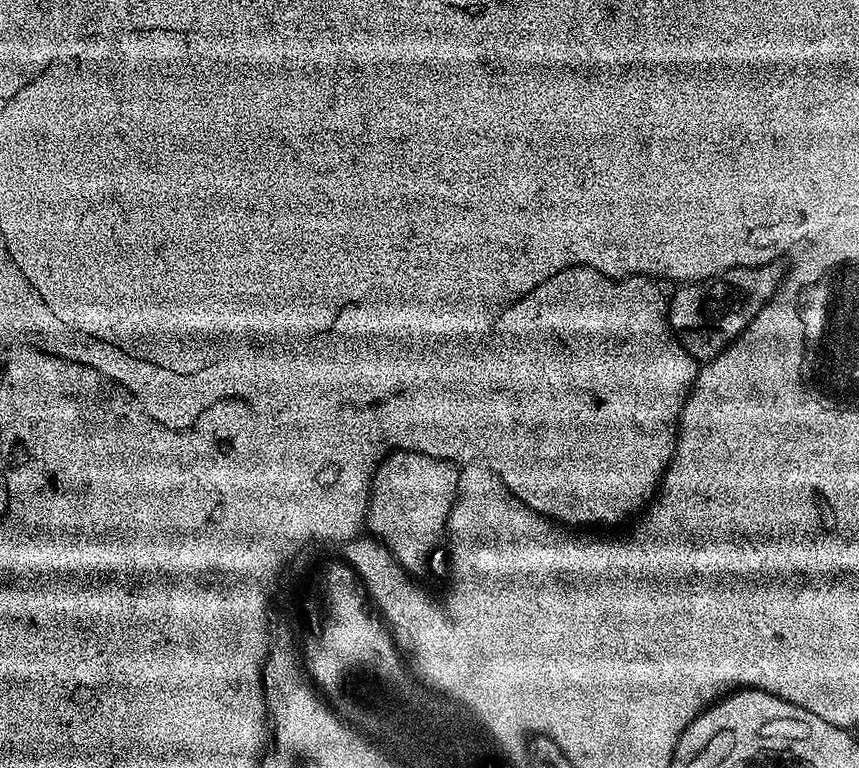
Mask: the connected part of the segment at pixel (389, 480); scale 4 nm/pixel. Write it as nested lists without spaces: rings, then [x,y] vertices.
[[[396,450],[391,455],[391,460],[380,471],[376,480],[376,494],[373,499],[372,524],[380,535],[388,540],[396,554],[406,564],[415,565],[424,557],[428,548],[437,547],[445,535],[448,527],[448,517],[458,503],[456,491],[460,488],[461,473],[453,463],[448,463],[438,458],[430,458],[426,454],[418,454],[412,451]]]

